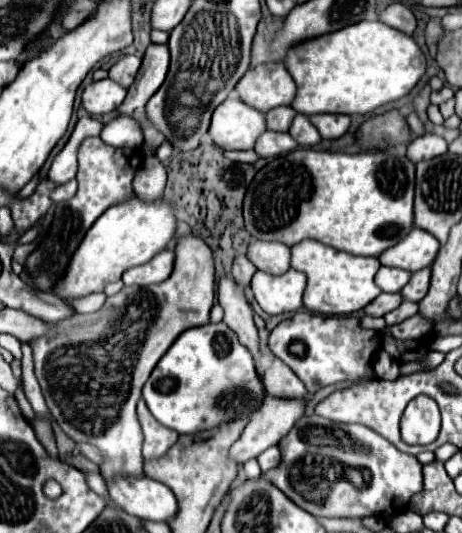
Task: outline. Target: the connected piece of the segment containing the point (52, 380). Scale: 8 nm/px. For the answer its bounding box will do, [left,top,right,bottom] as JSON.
[29,235,215,483]

